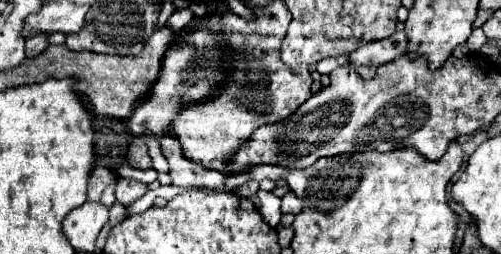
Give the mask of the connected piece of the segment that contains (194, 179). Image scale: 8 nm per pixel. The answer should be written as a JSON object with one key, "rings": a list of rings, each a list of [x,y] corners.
{"rings":[[[159,139],[161,151],[169,161],[171,171],[171,185],[183,187],[183,189],[209,189],[209,191],[223,191],[225,189],[225,175],[201,169],[199,165],[193,165],[191,161],[185,161],[181,157],[181,149],[177,149],[177,141],[165,141]]]}

